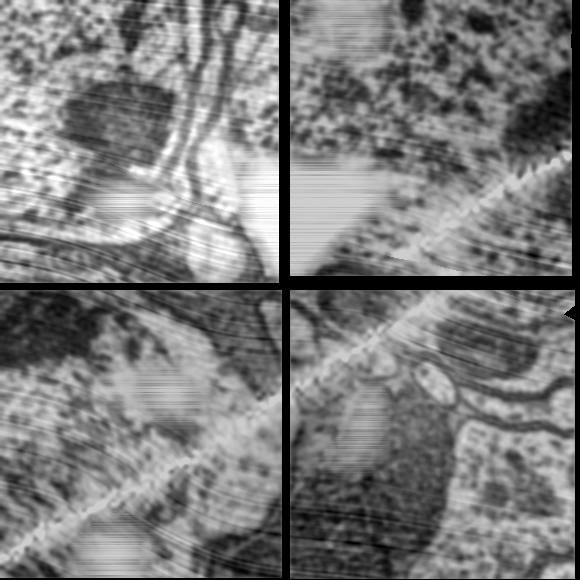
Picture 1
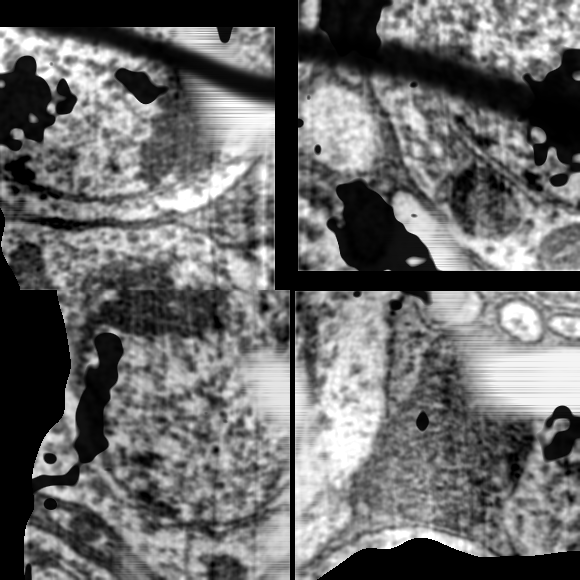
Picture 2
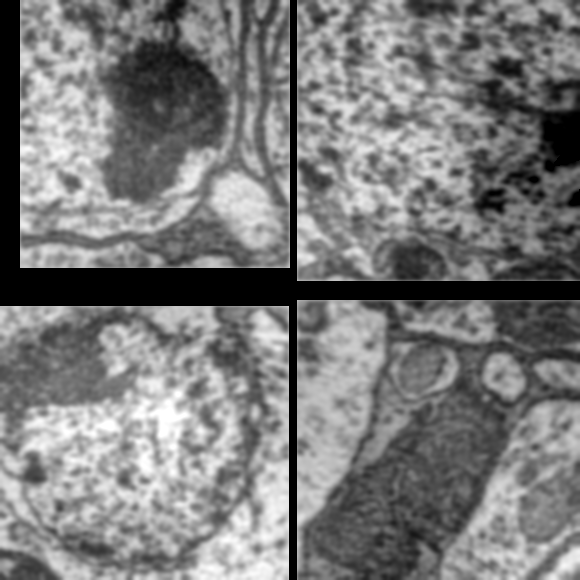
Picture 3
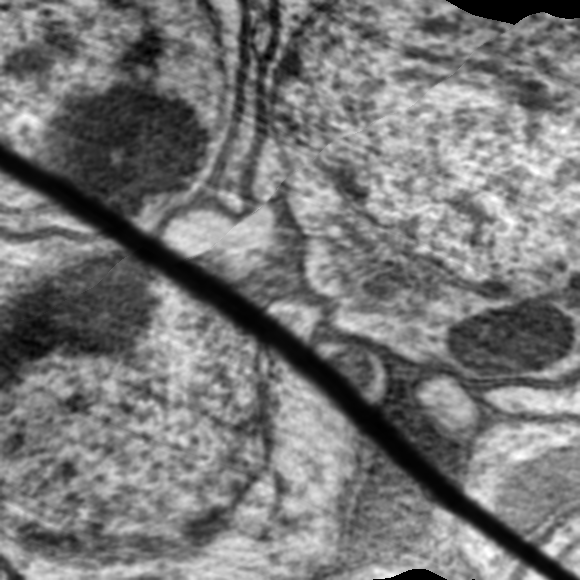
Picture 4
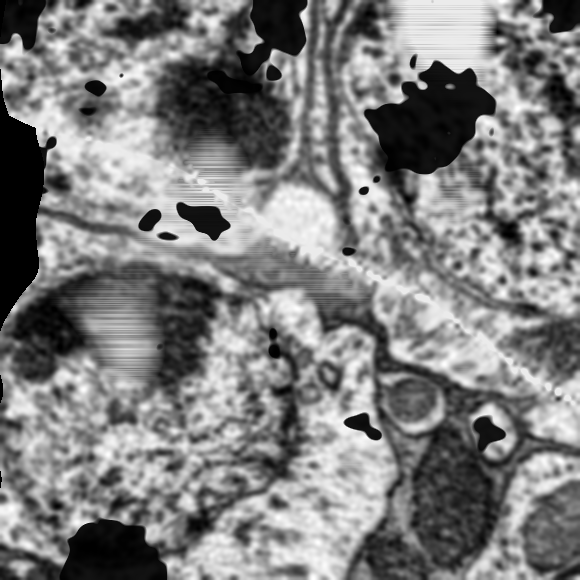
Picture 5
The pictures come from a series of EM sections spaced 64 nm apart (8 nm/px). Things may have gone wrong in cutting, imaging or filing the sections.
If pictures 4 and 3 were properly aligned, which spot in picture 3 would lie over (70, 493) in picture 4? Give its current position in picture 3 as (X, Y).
(97, 510)

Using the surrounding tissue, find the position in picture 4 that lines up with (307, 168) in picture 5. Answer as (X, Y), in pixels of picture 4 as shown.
(212, 192)

